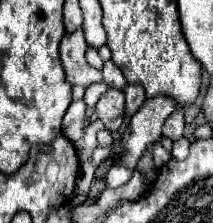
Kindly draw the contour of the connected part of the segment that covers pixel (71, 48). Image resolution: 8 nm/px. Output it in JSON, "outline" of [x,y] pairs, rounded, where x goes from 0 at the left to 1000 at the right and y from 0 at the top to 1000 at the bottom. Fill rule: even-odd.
{"outline":[[[366,126],[338,152],[310,152],[282,188],[282,269],[310,323],[310,350],[338,386],[376,377],[394,395],[413,395],[441,368],[479,368],[479,323],[432,305],[404,260],[404,179],[394,179],[394,135]]]}

